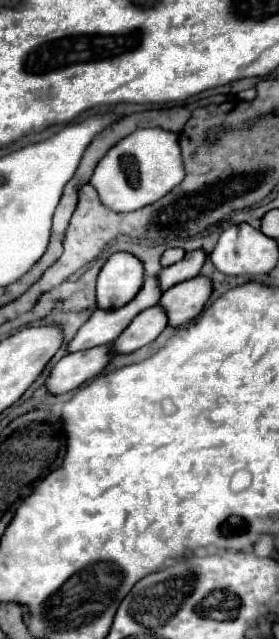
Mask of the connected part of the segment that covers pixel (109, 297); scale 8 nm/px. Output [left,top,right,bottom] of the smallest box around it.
[98,252,144,308]

